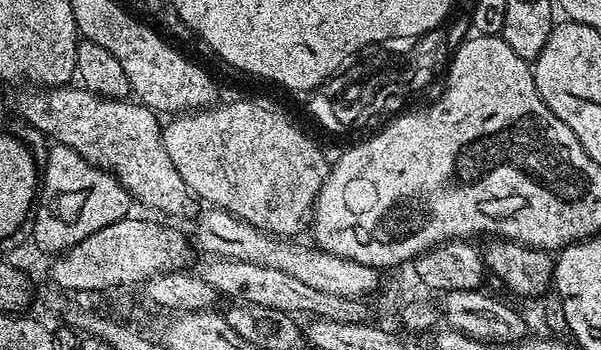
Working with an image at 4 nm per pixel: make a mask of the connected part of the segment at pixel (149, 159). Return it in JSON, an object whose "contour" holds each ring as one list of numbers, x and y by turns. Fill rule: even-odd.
{"contour":[[32,87,16,101,16,109,37,129,45,133,57,145,65,145,86,158,92,165,97,165,106,173,111,173,120,186,128,192,133,202,145,205,148,209,157,209,160,213,169,213,172,217,184,217,192,209,194,194,188,184,178,175,178,167,170,163,166,155,162,121,147,105,141,105,132,99,109,99,83,87]]}

